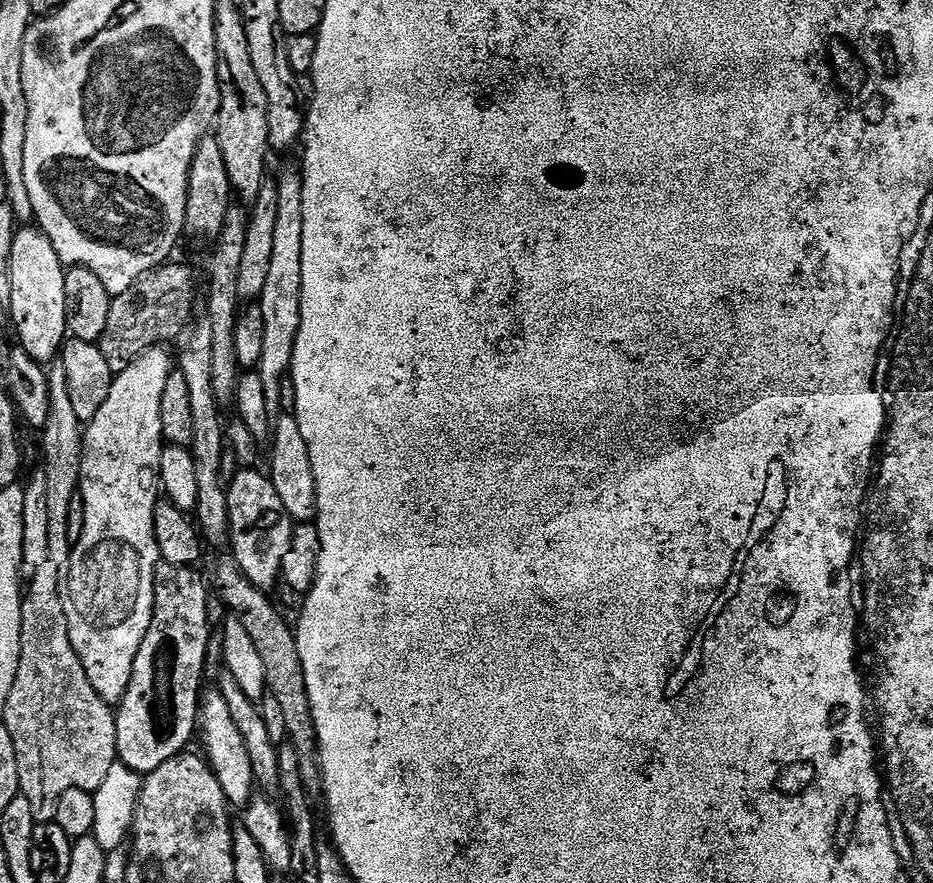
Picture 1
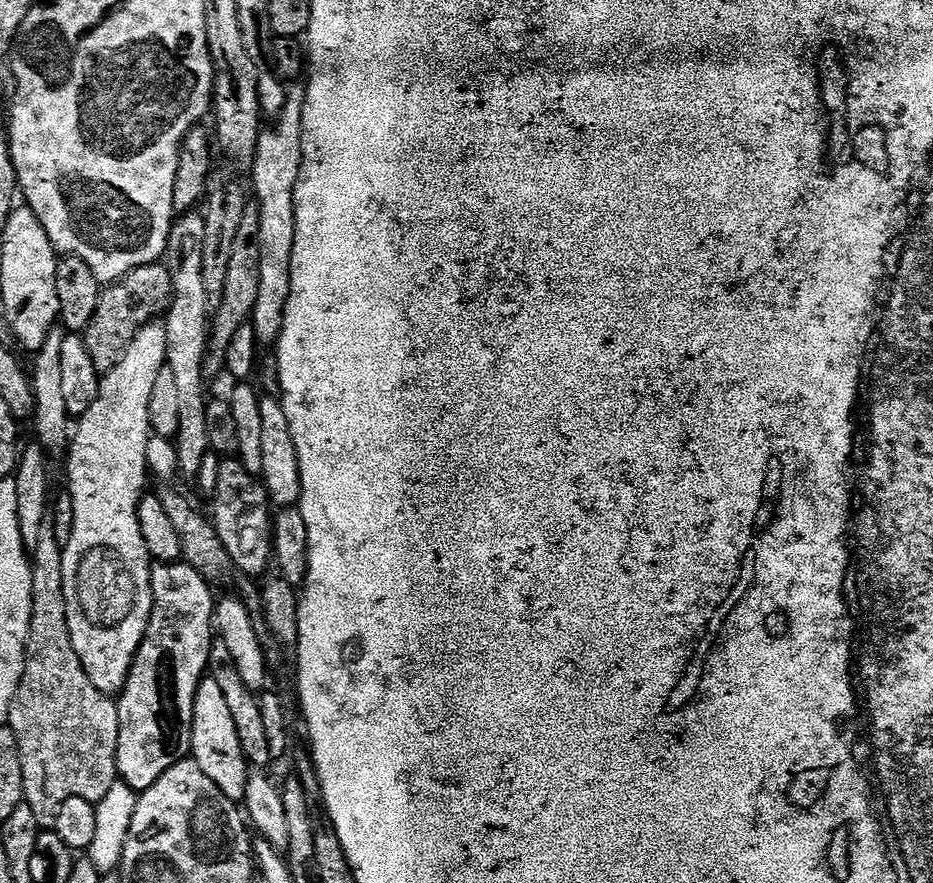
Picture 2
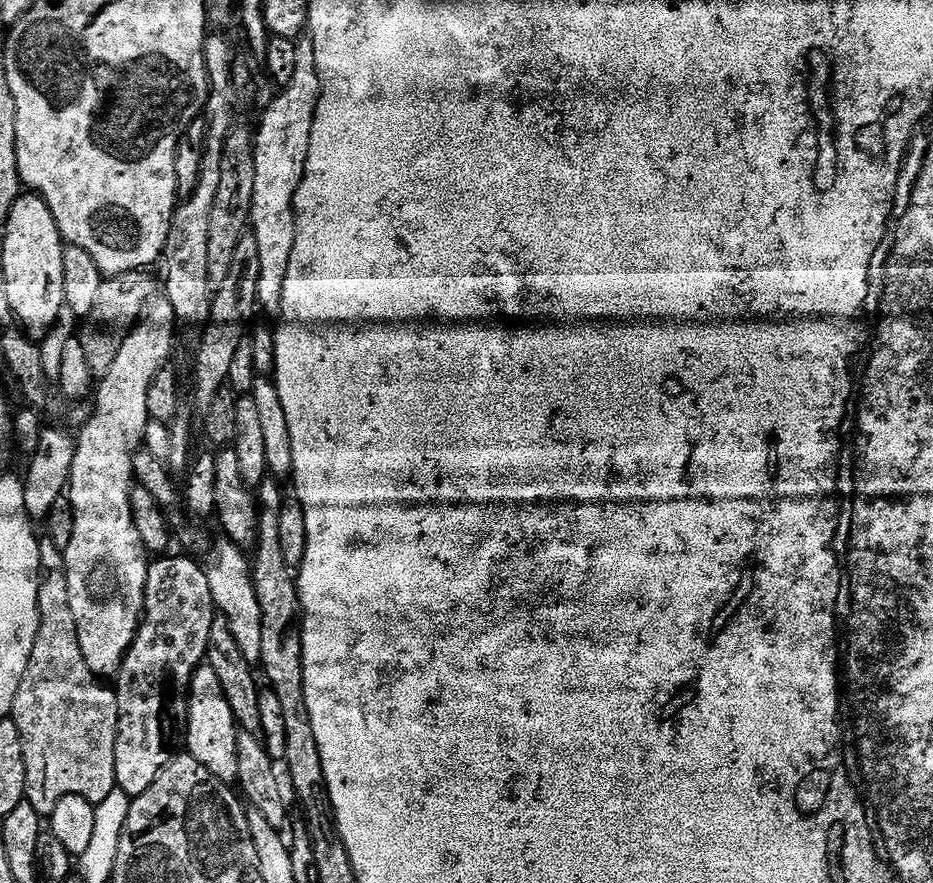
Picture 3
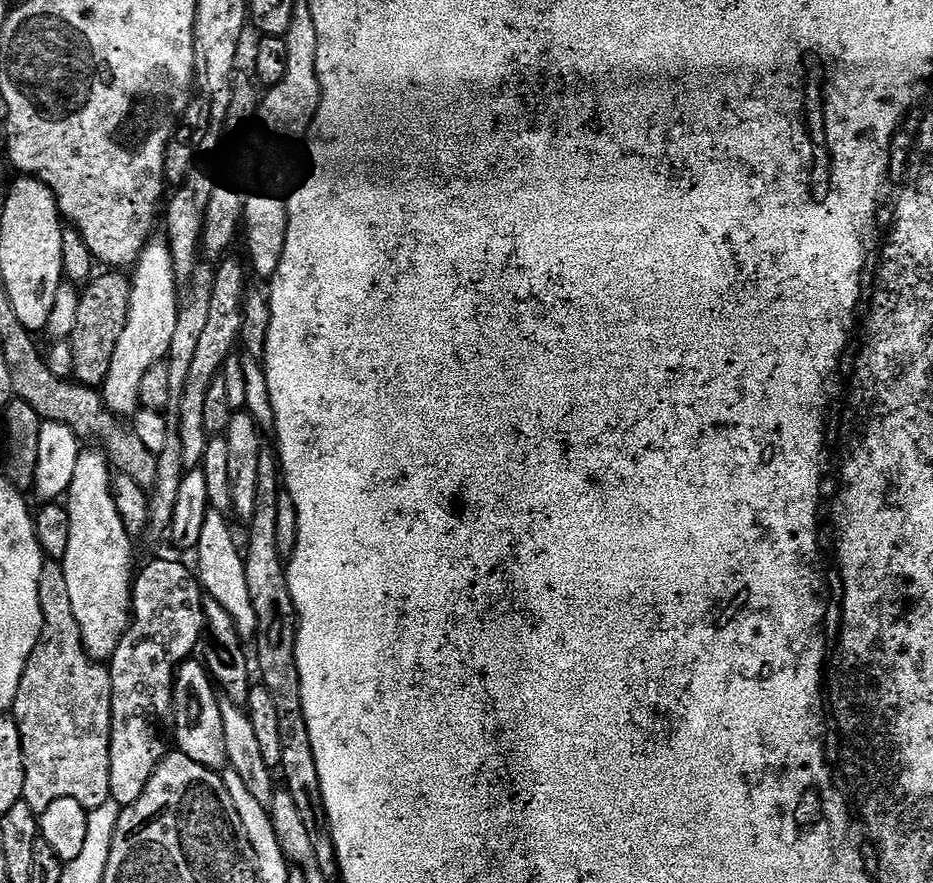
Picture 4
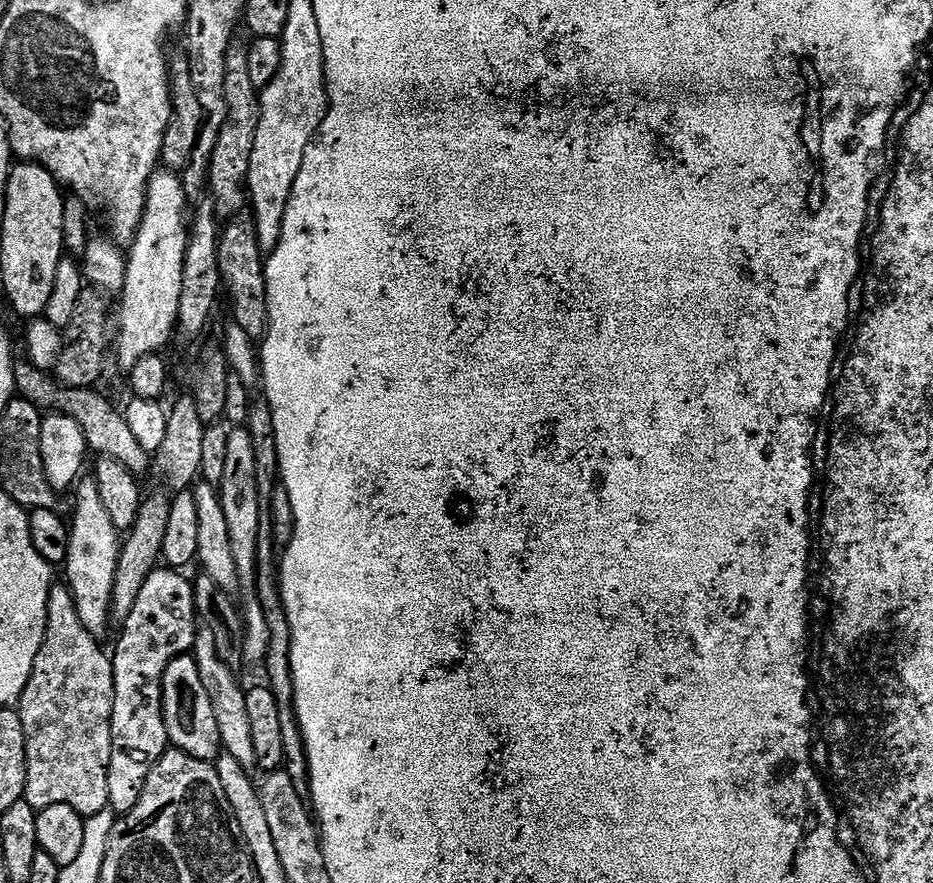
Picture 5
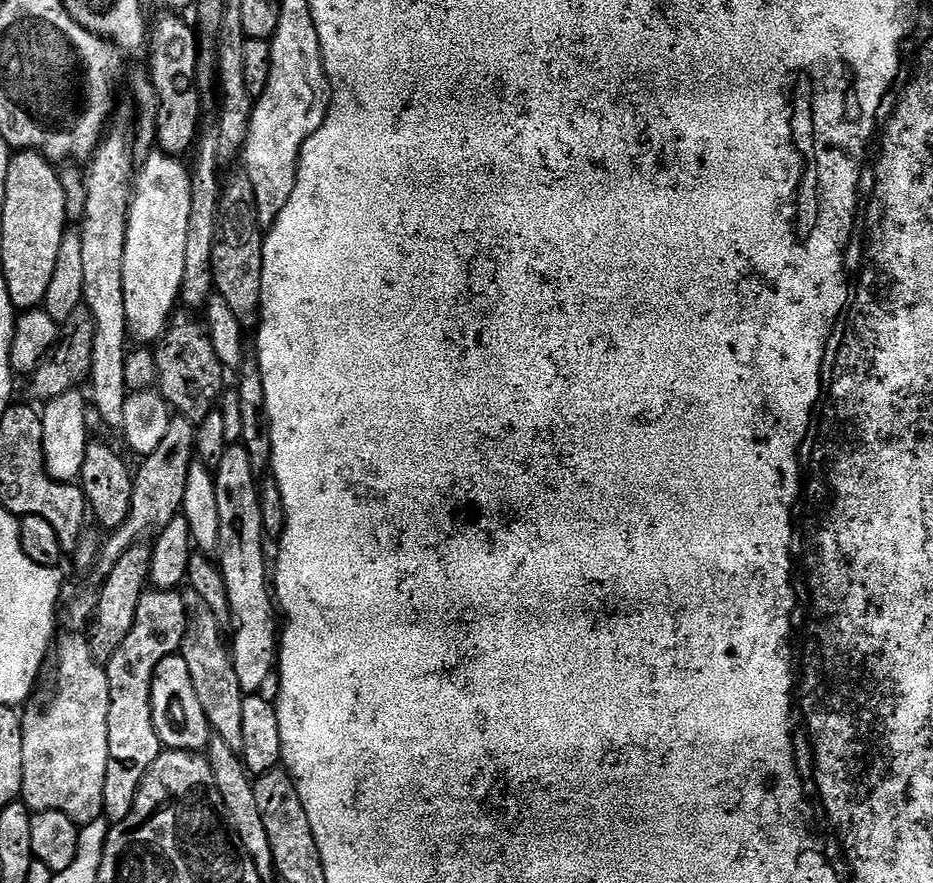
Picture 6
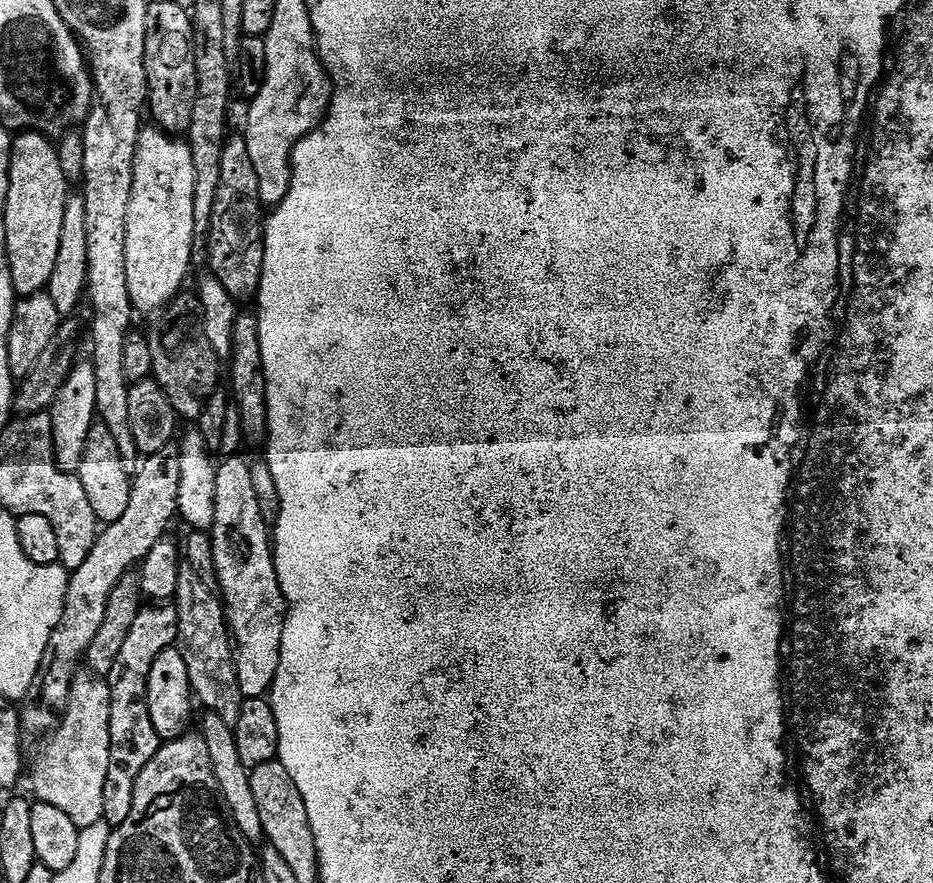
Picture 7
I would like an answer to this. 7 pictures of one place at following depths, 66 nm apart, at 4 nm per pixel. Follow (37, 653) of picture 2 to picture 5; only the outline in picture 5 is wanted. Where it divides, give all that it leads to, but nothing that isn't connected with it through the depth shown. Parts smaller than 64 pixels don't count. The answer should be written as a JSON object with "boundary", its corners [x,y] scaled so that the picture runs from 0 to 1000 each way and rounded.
{"boundary":[[[57,660],[54,675],[49,682],[49,718],[45,732],[41,736],[41,745],[36,745],[36,759],[32,759],[32,768],[26,778],[26,785],[21,787],[19,794],[19,805],[24,813],[26,823],[26,835],[28,836],[28,863],[30,864],[30,875],[28,877],[28,890],[26,891],[26,905],[30,912],[36,916],[53,915],[54,913],[75,913],[88,925],[100,924],[116,914],[116,900],[118,899],[118,886],[116,884],[116,873],[118,872],[118,854],[120,853],[120,810],[122,809],[122,759],[120,758],[120,744],[114,737],[106,734],[102,721],[99,721],[88,709],[88,700],[84,700],[81,683],[77,676],[76,666],[68,660]]]}

